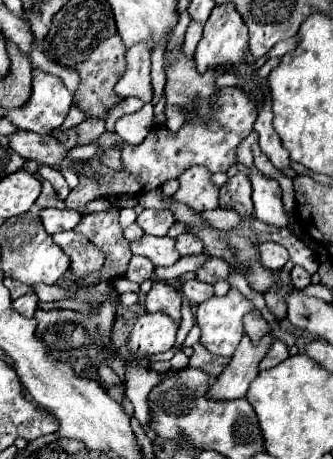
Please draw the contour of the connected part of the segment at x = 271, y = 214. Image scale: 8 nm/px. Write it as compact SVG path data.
M236 163L238 170L245 172L253 184L253 202L255 202L255 218L273 224L273 226L287 226L287 212L283 210L281 202L281 188L277 180L267 178L257 168L247 168Z

